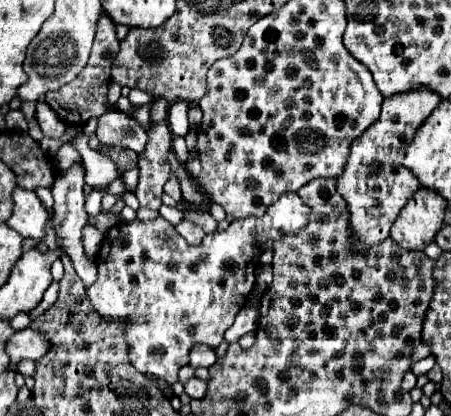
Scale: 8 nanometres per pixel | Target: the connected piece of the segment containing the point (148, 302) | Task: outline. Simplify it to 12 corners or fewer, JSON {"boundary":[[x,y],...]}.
{"boundary":[[162,216],[120,222],[88,298],[126,318],[130,362],[172,386],[216,350],[258,256],[306,226],[266,216],[188,244]]}

